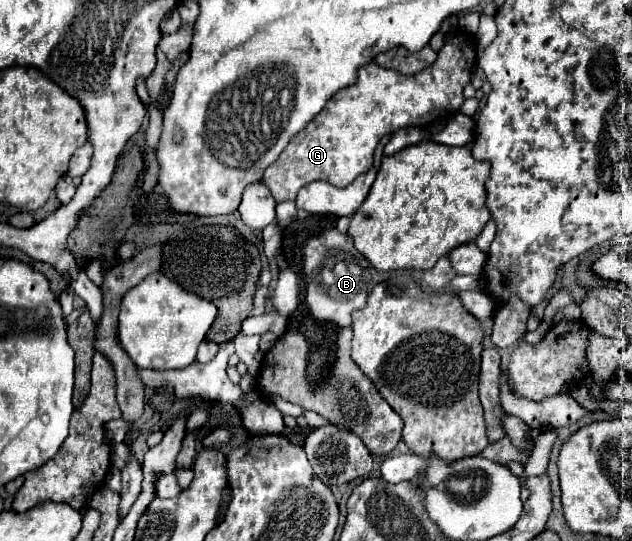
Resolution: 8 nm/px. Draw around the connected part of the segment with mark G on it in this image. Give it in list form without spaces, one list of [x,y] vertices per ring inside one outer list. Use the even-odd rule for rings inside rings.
[[[449,32],[445,38],[445,46],[439,50],[439,58],[433,66],[429,66],[427,70],[415,74],[415,76],[403,76],[397,70],[389,70],[389,68],[379,68],[375,62],[363,66],[359,70],[359,82],[339,90],[325,106],[323,112],[319,112],[315,116],[315,120],[311,120],[299,134],[295,134],[291,138],[291,142],[287,144],[287,148],[283,150],[283,154],[279,156],[279,160],[275,164],[271,164],[265,170],[265,178],[263,182],[267,184],[267,188],[271,188],[275,202],[285,202],[285,200],[295,200],[299,188],[303,188],[305,184],[311,184],[315,180],[325,180],[333,186],[349,186],[359,174],[367,172],[373,166],[373,152],[377,148],[377,142],[391,132],[397,132],[399,128],[407,128],[407,126],[425,126],[431,122],[431,116],[451,116],[459,110],[459,106],[463,104],[463,88],[471,78],[471,70],[475,66],[477,60],[477,48],[475,48],[475,40],[471,34],[467,32]]]

